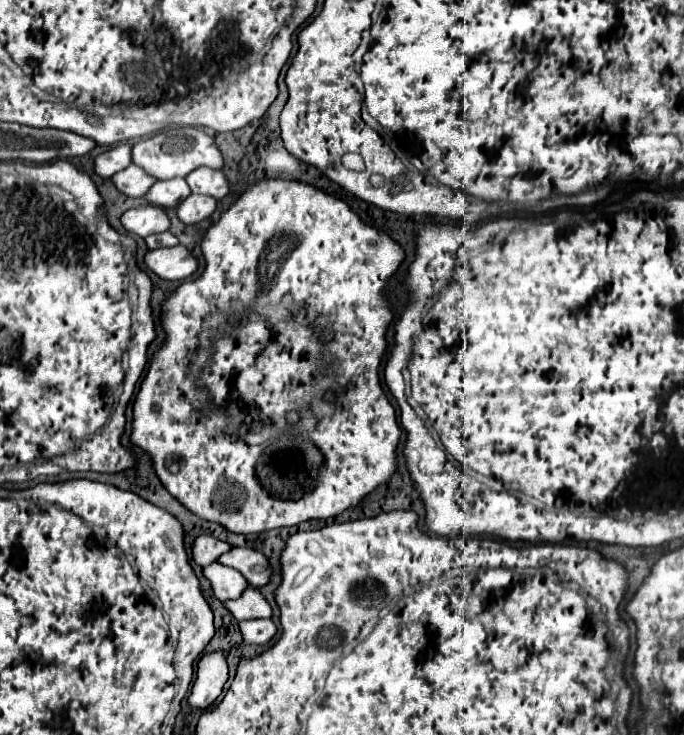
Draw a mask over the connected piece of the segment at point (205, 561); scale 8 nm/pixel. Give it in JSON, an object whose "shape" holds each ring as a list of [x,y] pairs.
{"shape":[[[201,534],[195,538],[193,542],[193,548],[191,548],[191,554],[193,554],[193,560],[199,564],[199,566],[209,566],[217,560],[219,554],[231,550],[231,546],[219,538],[213,538],[209,534]]]}

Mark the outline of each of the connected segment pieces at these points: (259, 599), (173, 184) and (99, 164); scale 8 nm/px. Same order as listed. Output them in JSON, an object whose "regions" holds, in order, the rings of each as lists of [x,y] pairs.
{"regions":[[[[247,588],[237,600],[225,600],[223,606],[237,618],[237,620],[251,620],[251,618],[271,618],[271,606],[255,588]]],[[[173,178],[173,180],[155,182],[143,198],[149,204],[155,204],[161,208],[173,208],[173,206],[177,206],[179,200],[187,198],[189,194],[191,194],[191,190],[189,190],[185,178]]],[[[119,144],[95,158],[95,172],[101,178],[111,178],[115,172],[127,168],[131,164],[131,146],[133,144]]]]}

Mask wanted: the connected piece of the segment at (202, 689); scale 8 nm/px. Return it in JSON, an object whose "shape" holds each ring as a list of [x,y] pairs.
{"shape":[[[223,650],[203,654],[197,662],[197,676],[191,688],[189,706],[193,710],[207,708],[221,692],[227,682],[227,658]]]}

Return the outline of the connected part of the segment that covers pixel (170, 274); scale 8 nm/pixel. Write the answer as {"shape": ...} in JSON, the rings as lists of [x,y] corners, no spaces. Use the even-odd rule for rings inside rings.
{"shape":[[[181,244],[171,248],[147,250],[143,262],[149,270],[165,280],[185,280],[197,270],[197,260]]]}

